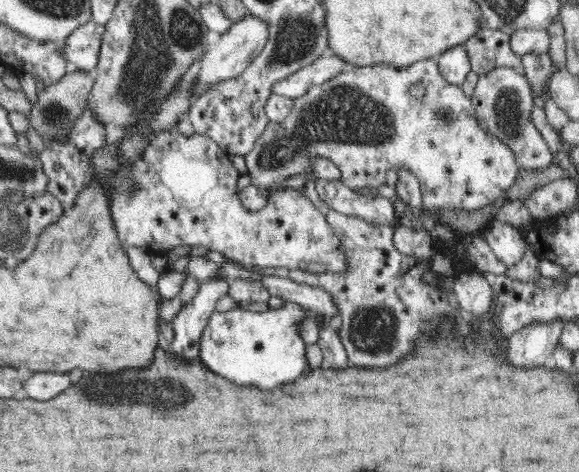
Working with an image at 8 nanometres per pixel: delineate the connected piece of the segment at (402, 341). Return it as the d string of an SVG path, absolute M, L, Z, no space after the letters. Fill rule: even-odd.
M313 181L301 187L305 197L326 217L336 237L344 247L347 267L344 272L326 271L307 275L306 271L287 268L248 266L258 275L276 275L297 283L327 290L339 308L342 329L339 331L349 364L367 369L383 370L395 366L415 349L420 336L433 342L445 322L464 321L466 315L458 303L447 298L447 292L423 284L421 275L431 270L431 260L409 256L399 252L393 233L395 225L383 225L365 221L359 217L343 215L331 209L317 193Z

